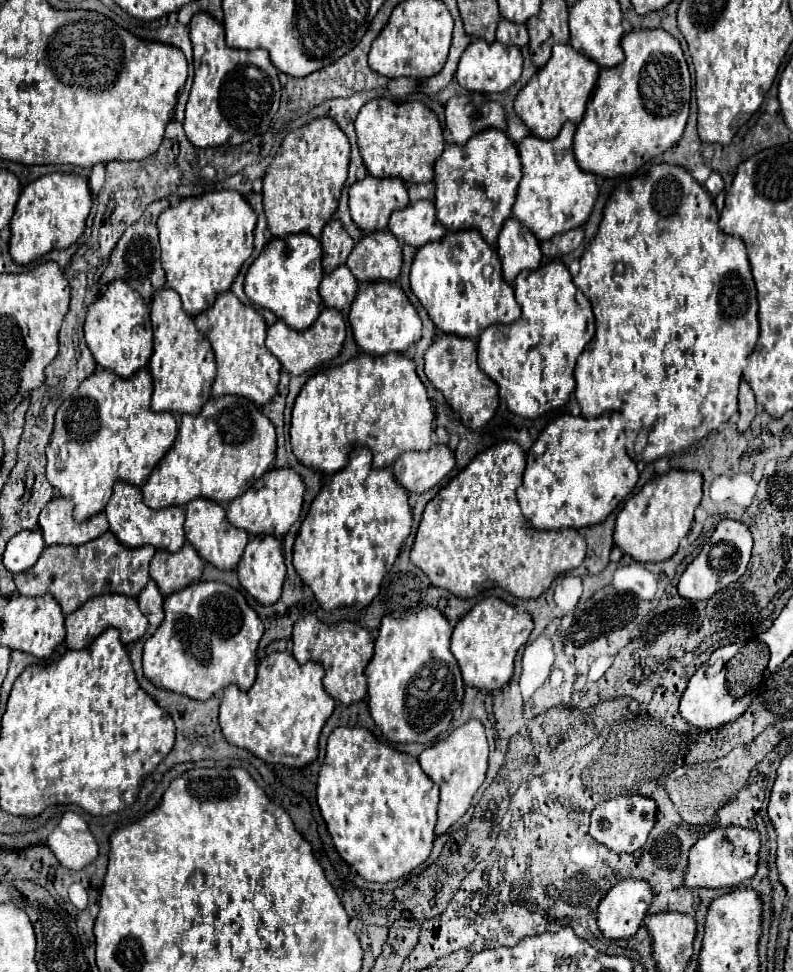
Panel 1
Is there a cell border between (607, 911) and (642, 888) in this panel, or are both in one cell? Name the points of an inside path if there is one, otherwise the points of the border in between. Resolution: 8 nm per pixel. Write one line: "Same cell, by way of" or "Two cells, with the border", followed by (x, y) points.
Same cell, by way of (621, 899)

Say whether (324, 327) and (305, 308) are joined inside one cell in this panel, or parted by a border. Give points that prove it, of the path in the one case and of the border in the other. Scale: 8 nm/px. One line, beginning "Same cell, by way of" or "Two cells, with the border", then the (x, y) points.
Two cells, with the border (277, 319), (281, 319), (290, 327), (296, 329), (296, 331), (305, 331), (316, 322), (316, 319), (320, 316), (320, 313), (322, 312), (323, 306)

